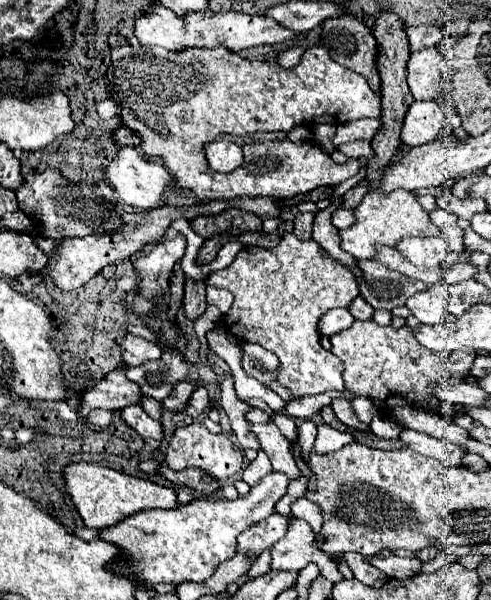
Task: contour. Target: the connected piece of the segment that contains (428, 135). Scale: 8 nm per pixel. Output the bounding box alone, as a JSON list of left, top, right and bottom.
[402,101,444,147]

